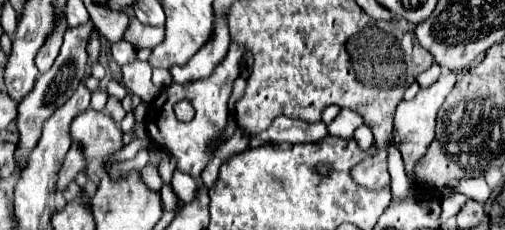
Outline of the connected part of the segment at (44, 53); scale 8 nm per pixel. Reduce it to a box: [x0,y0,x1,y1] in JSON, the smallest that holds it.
[36,16,68,72]

